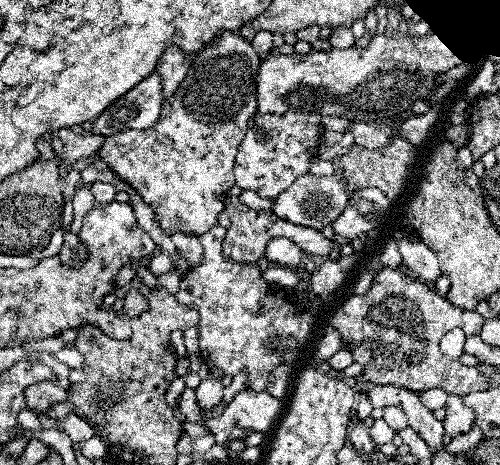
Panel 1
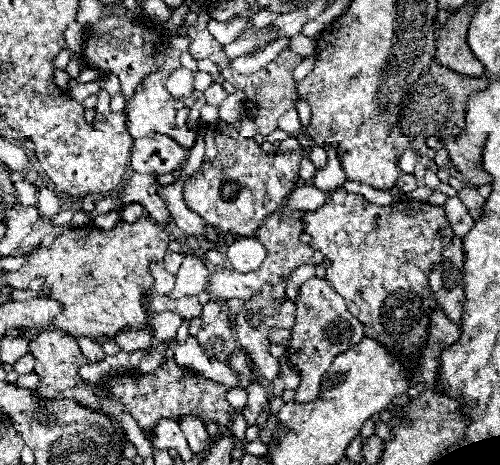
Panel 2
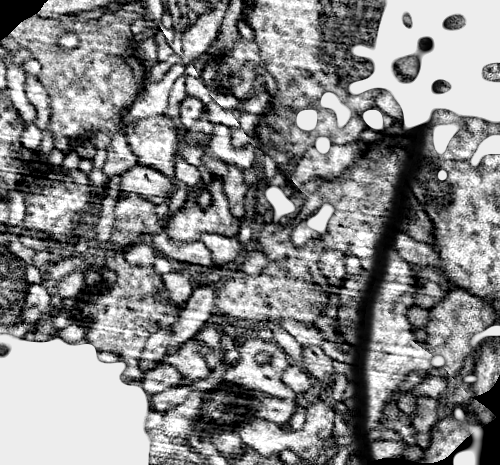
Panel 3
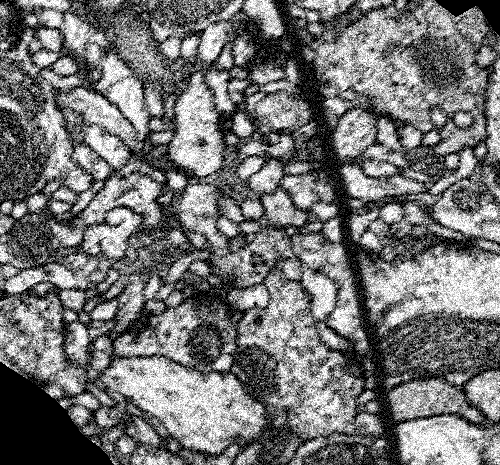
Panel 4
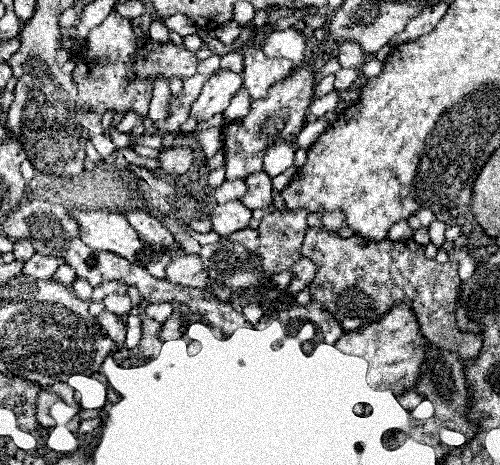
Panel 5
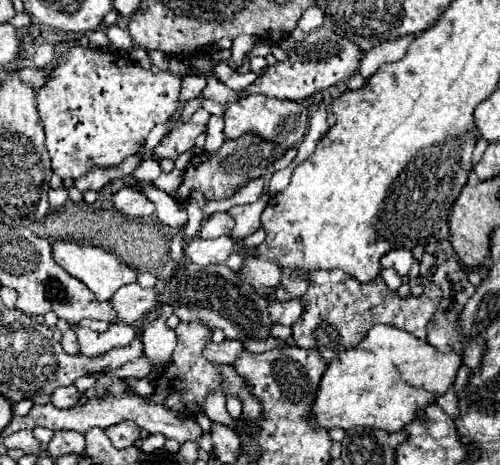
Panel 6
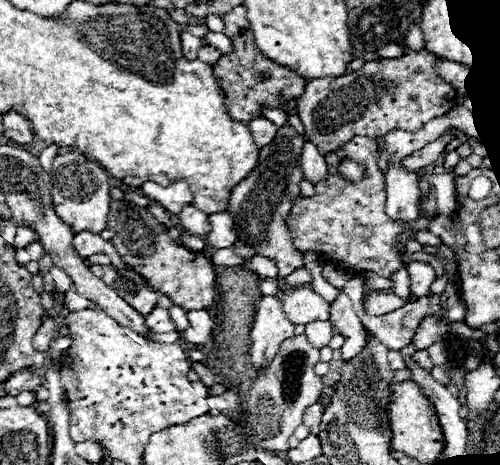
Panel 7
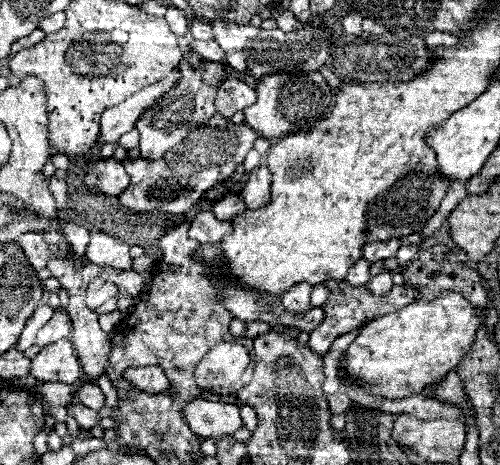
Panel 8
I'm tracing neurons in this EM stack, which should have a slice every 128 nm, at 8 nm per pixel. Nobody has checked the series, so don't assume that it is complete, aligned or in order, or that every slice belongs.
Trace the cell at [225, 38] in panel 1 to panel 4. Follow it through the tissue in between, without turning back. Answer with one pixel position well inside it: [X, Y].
[310, 389]

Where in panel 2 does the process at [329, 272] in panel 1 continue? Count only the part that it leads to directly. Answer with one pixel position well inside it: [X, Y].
[192, 277]

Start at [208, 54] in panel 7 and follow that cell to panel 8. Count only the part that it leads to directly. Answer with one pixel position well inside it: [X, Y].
[359, 275]

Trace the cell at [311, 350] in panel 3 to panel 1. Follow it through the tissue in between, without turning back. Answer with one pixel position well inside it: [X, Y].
[316, 198]

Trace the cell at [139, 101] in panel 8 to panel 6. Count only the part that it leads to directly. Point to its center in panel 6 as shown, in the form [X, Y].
[325, 60]

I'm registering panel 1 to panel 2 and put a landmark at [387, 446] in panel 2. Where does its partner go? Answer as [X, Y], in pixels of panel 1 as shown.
[302, 11]

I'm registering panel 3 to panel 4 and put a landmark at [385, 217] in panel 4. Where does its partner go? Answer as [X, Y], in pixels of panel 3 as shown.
[219, 81]

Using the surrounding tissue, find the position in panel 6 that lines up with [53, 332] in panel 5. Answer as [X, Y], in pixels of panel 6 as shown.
[16, 353]

